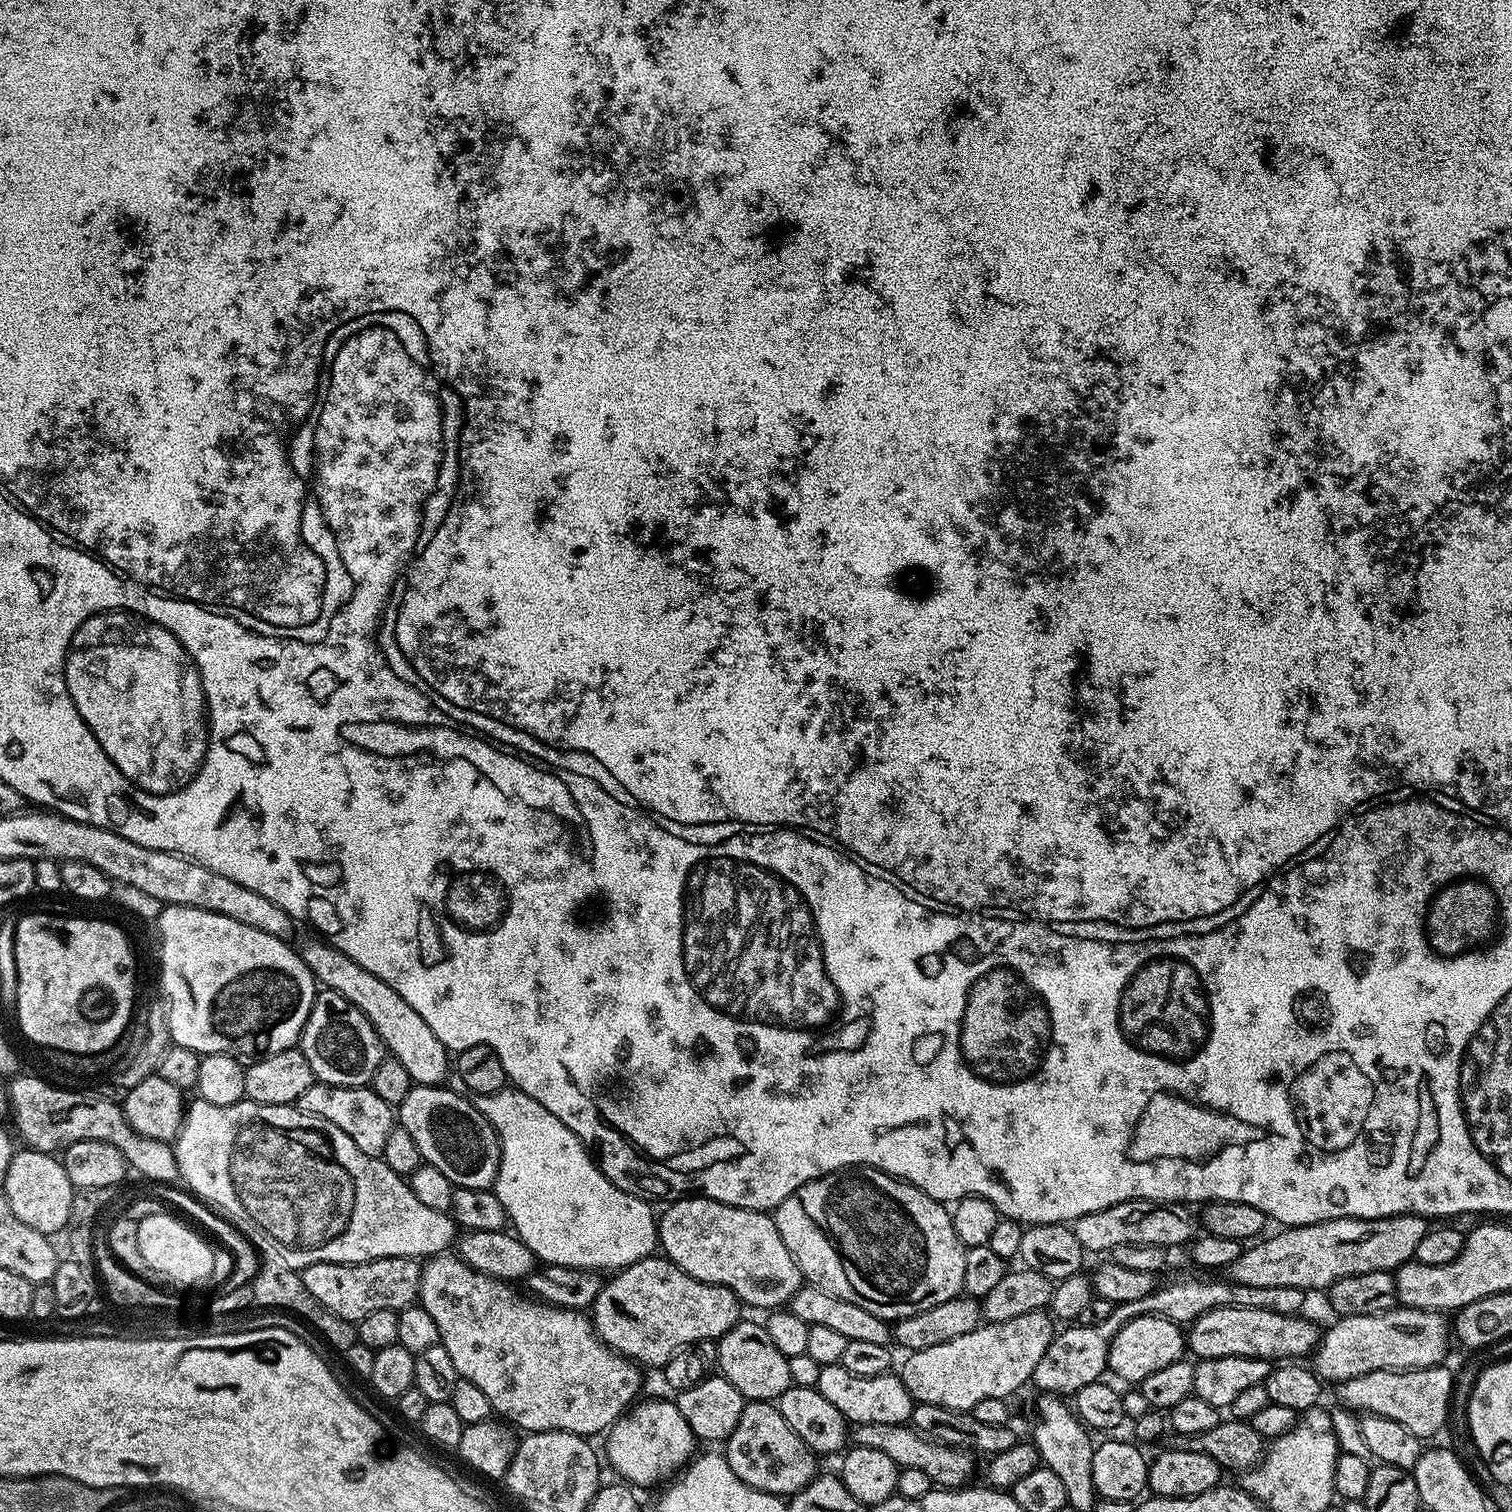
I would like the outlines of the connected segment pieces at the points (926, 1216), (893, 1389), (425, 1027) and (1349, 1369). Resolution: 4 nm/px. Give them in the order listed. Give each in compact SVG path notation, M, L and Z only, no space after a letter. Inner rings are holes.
M856 1166L851 1170L841 1170L835 1174L820 1177L818 1180L811 1180L808 1184L797 1190L795 1196L786 1198L780 1203L778 1209L779 1219L782 1221L782 1231L785 1240L791 1242L797 1249L801 1248L814 1263L820 1267L822 1275L828 1279L827 1287L842 1300L848 1300L852 1304L864 1307L872 1311L876 1316L887 1322L903 1322L908 1316L922 1314L923 1311L930 1310L931 1307L940 1306L944 1302L959 1297L964 1292L964 1279L968 1269L969 1249L958 1238L958 1230L952 1221L952 1212L949 1211L941 1201L923 1191L923 1189L906 1180L901 1180L899 1176L891 1176L888 1172L883 1172L880 1168L870 1168L867 1166Z
M826 1364L821 1367L818 1387L821 1394L826 1398L830 1398L830 1402L834 1402L834 1406L838 1406L838 1410L842 1410L845 1416L851 1418L853 1421L865 1420L868 1424L879 1426L881 1424L907 1425L911 1421L908 1419L912 1416L914 1392L907 1383L905 1384L896 1377L896 1374L889 1374L887 1376L859 1376L840 1364Z
M308 940L304 945L299 945L298 951L312 972L317 981L325 989L342 994L352 1004L357 1004L365 1014L372 1019L372 1025L375 1026L376 1032L384 1041L387 1051L392 1052L395 1059L402 1066L406 1066L406 1070L412 1075L413 1081L420 1086L440 1086L445 1083L444 1080L448 1076L448 1052L446 1045L434 1034L434 1030L430 1028L428 1023L422 1018L422 1014L418 1014L418 1010L414 1010L402 997L395 992L385 980L380 980L372 972L367 970L360 964L356 964L350 957L341 954L335 947L329 946L316 941Z
M1393 1306L1386 1312L1367 1312L1365 1316L1342 1316L1339 1317L1335 1322L1336 1325L1329 1330L1328 1333L1323 1333L1322 1339L1319 1341L1318 1347L1311 1353L1310 1356L1310 1367L1317 1376L1320 1377L1321 1381L1328 1382L1328 1380L1336 1380L1335 1382L1343 1382L1350 1378L1358 1378L1362 1374L1367 1372L1377 1372L1378 1370L1386 1370L1391 1368L1393 1370L1407 1370L1409 1368L1434 1368L1445 1363L1444 1355L1448 1352L1448 1336L1450 1340L1450 1324L1448 1324L1443 1315L1438 1312L1423 1312L1417 1308L1405 1308L1403 1306Z

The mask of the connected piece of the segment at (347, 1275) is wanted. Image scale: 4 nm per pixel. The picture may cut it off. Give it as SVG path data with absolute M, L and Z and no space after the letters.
M383 1256L361 1264L309 1264L302 1277L306 1290L319 1304L334 1315L351 1322L359 1322L374 1310L390 1310L417 1303L420 1294L422 1264L411 1256Z

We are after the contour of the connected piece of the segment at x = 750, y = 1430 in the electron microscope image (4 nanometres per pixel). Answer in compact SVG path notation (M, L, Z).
M772 1402L747 1403L738 1426L727 1437L726 1445L732 1451L731 1463L739 1469L738 1475L744 1483L773 1496L788 1498L791 1492L799 1494L812 1483L818 1472L817 1457L796 1433L791 1419L781 1409L780 1413L776 1406Z

